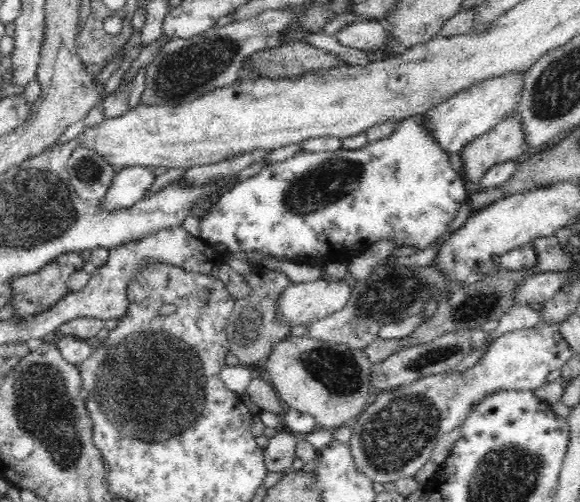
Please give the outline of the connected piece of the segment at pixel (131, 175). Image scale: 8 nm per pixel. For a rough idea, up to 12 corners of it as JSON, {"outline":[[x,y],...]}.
{"outline":[[128,166],[115,173],[99,201],[107,212],[145,198],[153,168]]}

